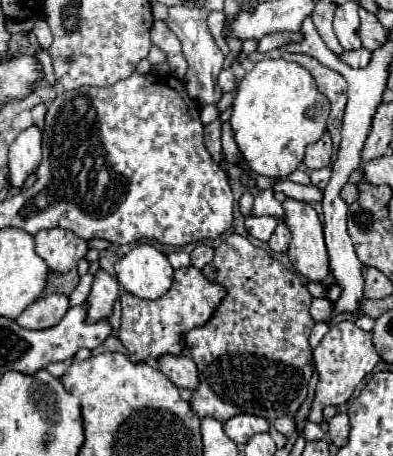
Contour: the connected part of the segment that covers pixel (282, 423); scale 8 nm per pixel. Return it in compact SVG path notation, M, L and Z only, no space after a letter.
M278 417L276 421L274 421L274 427L276 427L276 431L278 433L282 433L282 435L286 435L286 437L290 437L294 431L296 431L296 427L294 427L294 419L292 417Z

